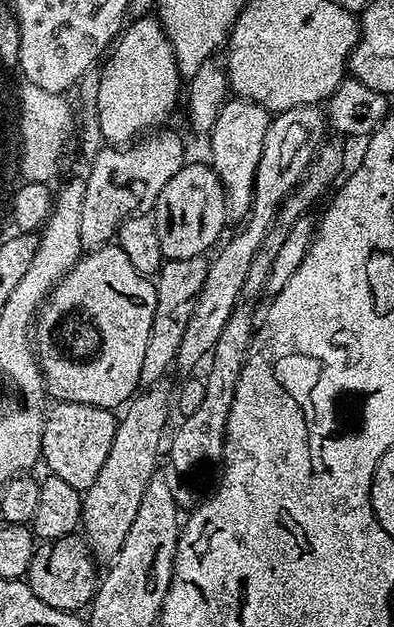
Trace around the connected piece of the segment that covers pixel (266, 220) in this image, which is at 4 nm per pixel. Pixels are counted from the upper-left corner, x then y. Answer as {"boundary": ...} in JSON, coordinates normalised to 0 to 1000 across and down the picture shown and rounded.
{"boundary":[[[815,167],[741,172],[688,187],[680,217],[670,217],[670,242],[660,242],[660,262],[650,268],[645,317],[635,338],[619,349],[624,362],[584,381],[576,378],[561,388],[563,400],[546,411],[530,413],[533,426],[518,447],[518,459],[508,459],[508,472],[497,478],[497,491],[487,491],[477,523],[467,523],[457,561],[439,584],[462,584],[462,590],[477,590],[490,598],[505,589],[513,569],[518,577],[541,560],[548,542],[558,542],[558,530],[569,530],[569,517],[579,517],[579,504],[589,504],[594,486],[609,472],[609,459],[619,459],[619,447],[629,447],[629,427],[640,427],[640,408],[650,408],[650,396],[660,396],[716,321],[746,305],[756,289],[777,282],[777,271],[797,254],[797,244],[830,214],[832,190]]]}

